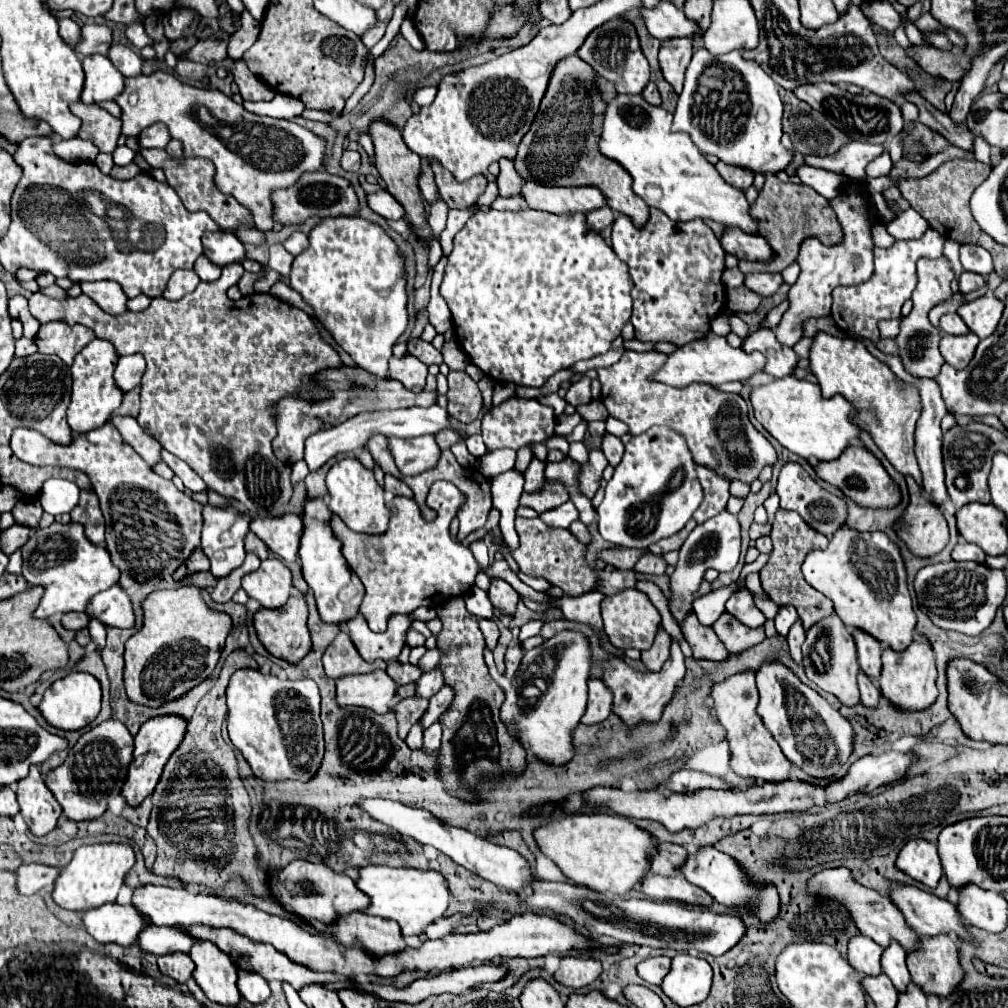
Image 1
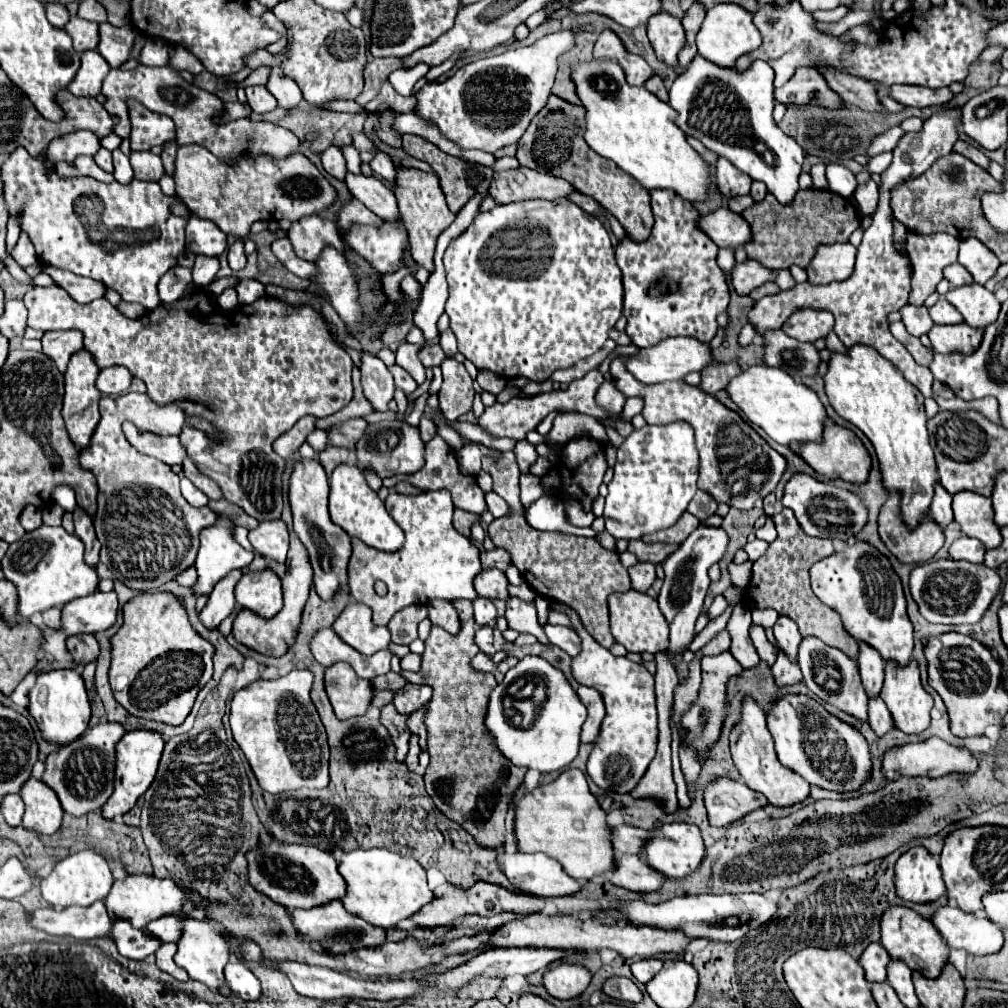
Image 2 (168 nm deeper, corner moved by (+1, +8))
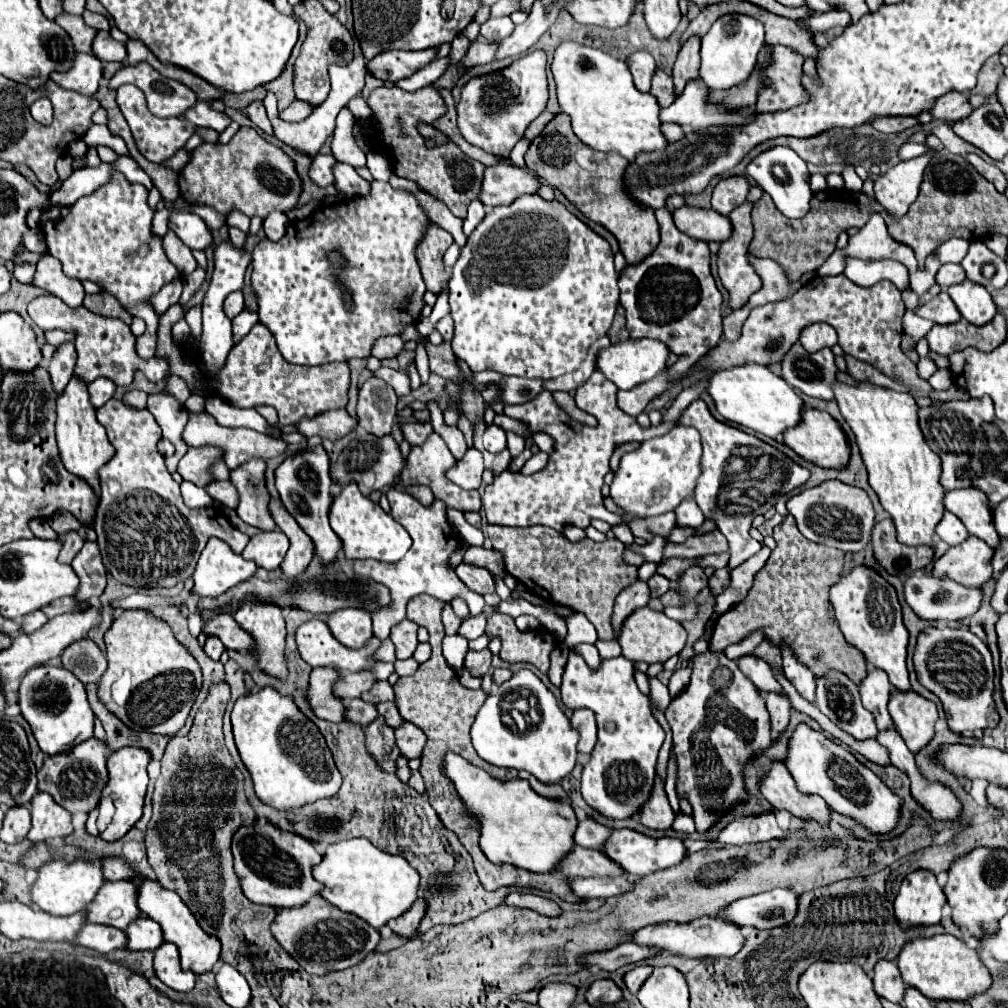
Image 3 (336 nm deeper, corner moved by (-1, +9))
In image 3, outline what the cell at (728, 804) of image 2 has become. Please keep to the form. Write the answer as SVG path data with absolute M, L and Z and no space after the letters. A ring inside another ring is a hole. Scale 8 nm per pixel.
M767 812L761 816L747 816L731 822L719 834L721 844L741 846L741 844L755 844L755 842L769 842L769 840L785 840L787 834L779 828L775 814Z

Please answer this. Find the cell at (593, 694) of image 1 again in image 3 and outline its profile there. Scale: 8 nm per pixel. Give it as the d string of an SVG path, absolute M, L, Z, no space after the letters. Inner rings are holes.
M575 710L571 716L571 726L579 732L579 746L577 752L589 754L597 742L597 722L593 712L589 710Z

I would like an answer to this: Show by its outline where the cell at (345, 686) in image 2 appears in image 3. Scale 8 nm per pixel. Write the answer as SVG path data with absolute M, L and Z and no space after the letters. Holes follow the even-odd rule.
M313 668L309 676L309 690L307 690L307 702L313 710L313 714L327 722L343 722L345 704L337 696L331 694L331 686L337 680L335 668Z

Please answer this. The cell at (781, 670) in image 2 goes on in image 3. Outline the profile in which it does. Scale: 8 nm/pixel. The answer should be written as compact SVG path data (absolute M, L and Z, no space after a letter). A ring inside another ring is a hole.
M765 694L765 702L767 702L769 716L771 716L771 740L777 742L789 724L789 712L791 712L789 698L785 694L781 694L781 696Z

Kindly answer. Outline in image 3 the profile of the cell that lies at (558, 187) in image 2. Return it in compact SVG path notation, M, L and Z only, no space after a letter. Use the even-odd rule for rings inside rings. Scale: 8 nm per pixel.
M495 164L485 170L479 200L485 206L503 206L511 204L515 198L523 194L535 194L537 188L539 180L533 178L529 172L517 166Z

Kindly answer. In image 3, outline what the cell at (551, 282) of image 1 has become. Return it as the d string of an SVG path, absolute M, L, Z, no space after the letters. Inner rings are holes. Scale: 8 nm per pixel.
M537 194L531 196L519 196L519 200L511 202L509 206L497 206L487 210L487 216L483 222L471 232L467 238L465 248L461 248L461 256L453 266L451 280L449 280L449 304L451 304L451 316L455 320L455 336L451 340L455 356L463 362L473 372L481 370L495 370L503 376L523 376L523 378L539 378L539 380L551 380L557 376L563 376L567 372L573 372L579 368L581 360L587 354L587 348L599 340L601 336L607 334L615 308L619 304L619 288L617 288L617 272L613 266L613 252L607 240L603 240L599 234L595 234L589 226L585 226L579 218L575 218L563 204L557 200L543 200Z

